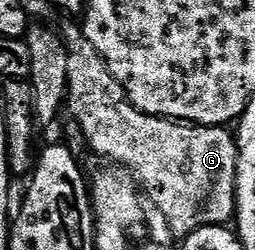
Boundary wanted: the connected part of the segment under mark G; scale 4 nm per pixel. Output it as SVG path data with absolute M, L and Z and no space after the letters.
M77 23L61 29L60 35L68 50L68 90L66 104L74 115L78 128L90 148L111 165L125 168L138 181L174 232L189 234L213 224L226 226L236 216L236 174L238 173L238 142L235 133L226 126L207 126L168 120L165 116L150 116L130 101L122 83L108 70L108 62L100 58L96 46L88 42Z

